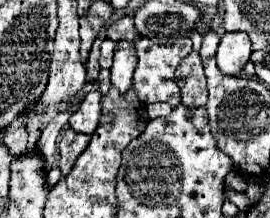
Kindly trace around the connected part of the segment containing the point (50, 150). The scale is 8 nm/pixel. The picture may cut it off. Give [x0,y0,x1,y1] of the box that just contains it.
[37,104,77,172]

